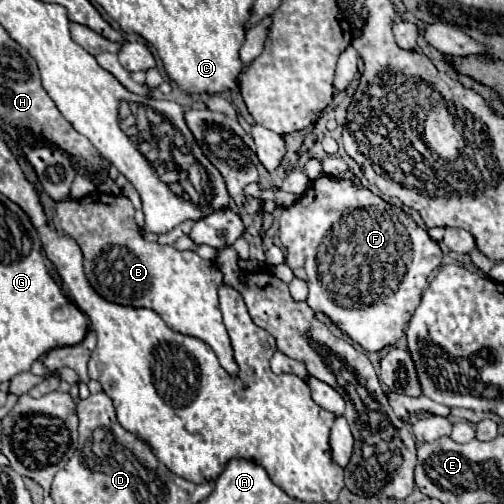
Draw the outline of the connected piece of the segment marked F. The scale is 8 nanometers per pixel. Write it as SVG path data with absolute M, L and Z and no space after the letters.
M319 175L313 179L313 185L311 189L307 189L293 205L289 207L283 207L281 209L281 217L279 217L279 239L283 243L283 247L287 249L287 265L293 269L295 277L301 277L303 281L307 281L309 285L309 297L307 297L307 305L313 309L313 311L321 311L325 313L343 333L347 333L355 343L359 343L365 351L381 351L389 345L393 345L403 333L405 333L405 327L409 323L409 319L413 317L417 305L421 303L421 293L423 293L423 287L429 283L429 275L441 265L441 257L443 257L443 251L439 247L437 241L433 241L425 229L421 229L413 217L409 213L405 213L403 209L383 201L379 195L375 195L371 189L363 187L363 185L355 185L353 181L349 179L339 179L339 177L331 177L331 175Z

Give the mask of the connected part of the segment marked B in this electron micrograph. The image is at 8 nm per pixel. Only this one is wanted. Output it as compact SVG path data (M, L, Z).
M93 193L83 199L73 201L59 201L57 203L57 227L69 233L83 251L85 257L85 273L91 277L91 283L97 287L97 293L101 293L105 299L115 301L119 305L131 305L131 307L149 307L159 313L159 317L173 329L185 335L193 335L201 341L205 341L219 357L223 369L229 375L237 375L237 365L233 361L231 341L225 331L219 299L217 299L217 287L223 283L221 271L215 267L213 261L201 259L193 251L177 251L171 245L159 245L145 241L135 223L135 207L127 197L117 195L105 195L105 193Z

